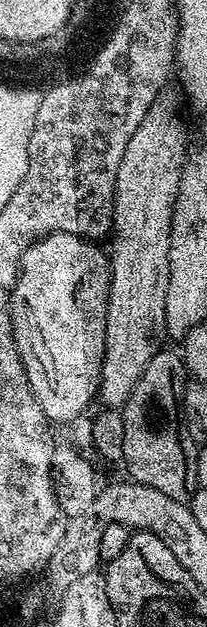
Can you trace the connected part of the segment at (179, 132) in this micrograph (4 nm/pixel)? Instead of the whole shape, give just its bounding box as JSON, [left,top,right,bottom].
[99,102,189,409]

